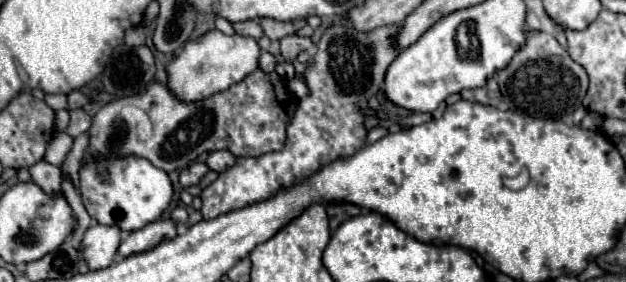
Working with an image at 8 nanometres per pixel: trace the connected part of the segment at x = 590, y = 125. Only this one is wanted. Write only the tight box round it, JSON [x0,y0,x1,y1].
[581,113,603,131]

